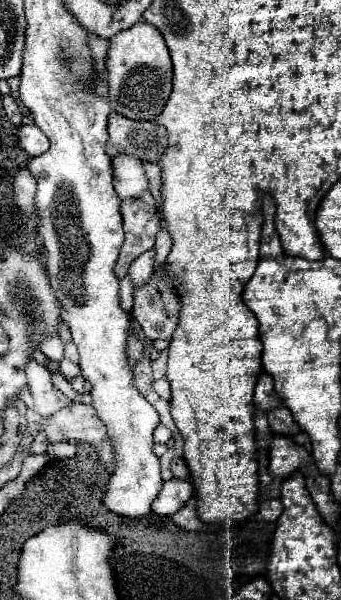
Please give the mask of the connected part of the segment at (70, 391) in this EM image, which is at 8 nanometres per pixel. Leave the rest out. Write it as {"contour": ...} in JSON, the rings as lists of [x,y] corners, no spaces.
{"contour":[[[51,373],[51,376],[52,376],[52,382],[54,382],[54,385],[61,392],[66,394],[67,396],[70,396],[70,398],[72,398],[72,400],[74,400],[75,402],[81,401],[82,394],[76,392],[64,377],[62,377],[60,374],[54,374],[54,373]]]}

